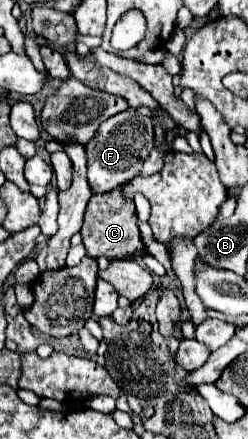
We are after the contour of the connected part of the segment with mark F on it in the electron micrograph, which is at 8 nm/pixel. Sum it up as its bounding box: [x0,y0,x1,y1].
[85,109,155,193]

